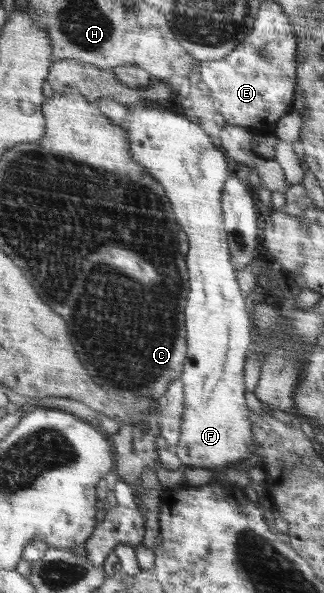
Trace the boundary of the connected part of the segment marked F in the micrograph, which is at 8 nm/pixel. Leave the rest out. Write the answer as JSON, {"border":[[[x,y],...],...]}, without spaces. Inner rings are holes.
{"border":[[[144,101],[139,103],[133,103],[130,106],[131,113],[127,119],[125,119],[123,128],[129,132],[130,138],[130,153],[133,153],[134,161],[137,161],[139,165],[142,165],[146,172],[154,177],[161,185],[164,186],[167,196],[170,201],[174,204],[174,214],[178,218],[180,228],[186,233],[188,237],[189,244],[189,255],[187,255],[187,265],[190,268],[190,298],[187,301],[187,321],[186,321],[186,341],[187,341],[187,357],[185,362],[185,369],[180,375],[181,381],[183,382],[184,388],[184,402],[182,411],[182,421],[180,423],[180,439],[178,444],[173,447],[176,451],[177,457],[179,457],[183,468],[195,467],[195,468],[205,468],[205,469],[224,469],[228,463],[234,461],[242,461],[242,459],[251,457],[255,451],[256,447],[254,444],[254,433],[253,427],[250,423],[250,410],[245,404],[245,391],[244,386],[244,366],[247,360],[247,347],[251,343],[251,323],[249,323],[249,317],[247,317],[247,305],[243,301],[243,295],[239,293],[239,285],[235,281],[235,273],[233,273],[233,265],[231,265],[231,255],[229,255],[230,247],[227,247],[227,233],[225,233],[225,224],[222,213],[222,197],[225,189],[225,183],[229,177],[227,177],[227,159],[223,153],[219,153],[219,149],[211,143],[211,137],[201,129],[201,125],[197,123],[191,123],[186,116],[177,114],[171,111],[161,111],[161,108],[146,107]]]}

